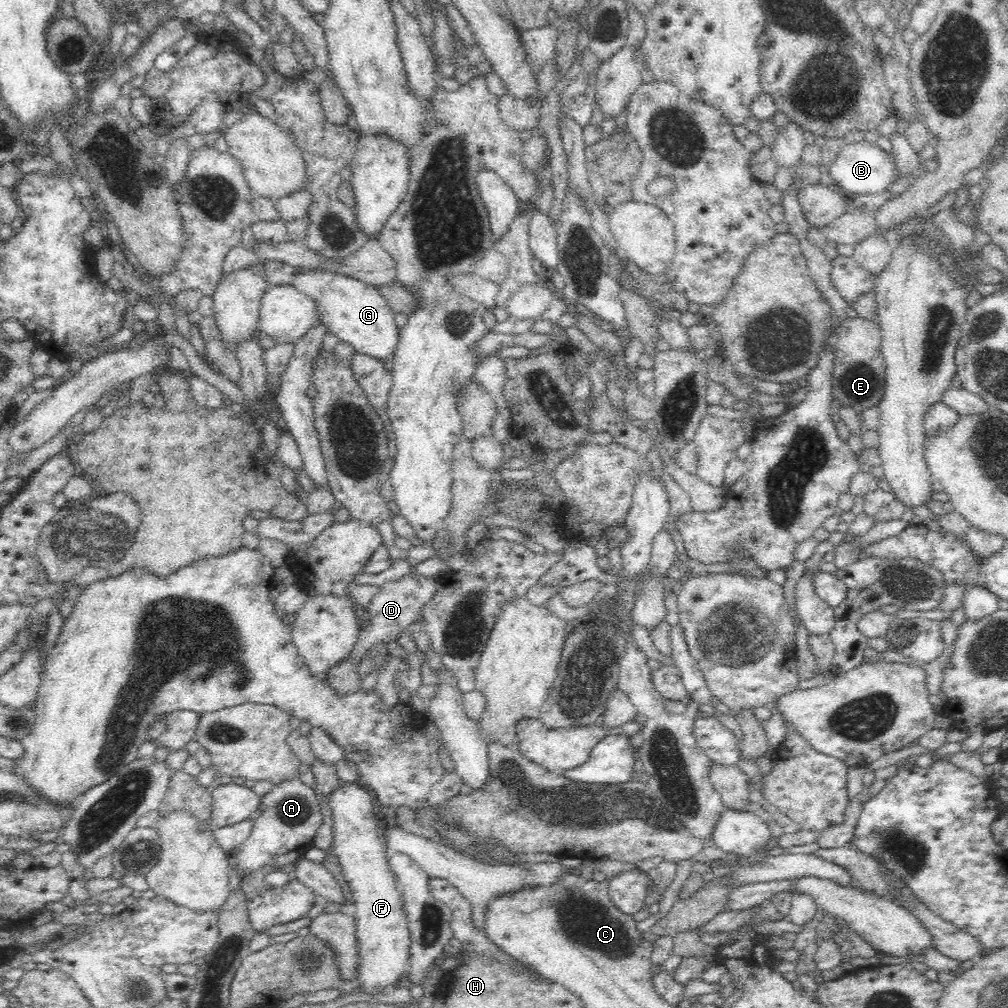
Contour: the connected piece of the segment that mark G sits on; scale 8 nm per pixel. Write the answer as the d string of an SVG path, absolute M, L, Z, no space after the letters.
M303 267L296 269L296 274L292 276L290 284L296 287L296 291L300 291L315 302L321 323L328 329L328 333L352 346L356 353L388 363L398 346L400 331L394 321L395 313L376 288L347 275L318 270L317 268L305 270Z

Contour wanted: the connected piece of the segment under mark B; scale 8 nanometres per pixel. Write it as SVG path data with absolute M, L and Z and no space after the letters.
M871 138L855 143L845 142L829 170L827 167L824 170L825 180L838 184L840 192L849 199L856 194L884 192L895 181L897 174L894 155L884 151L876 142L872 142Z

